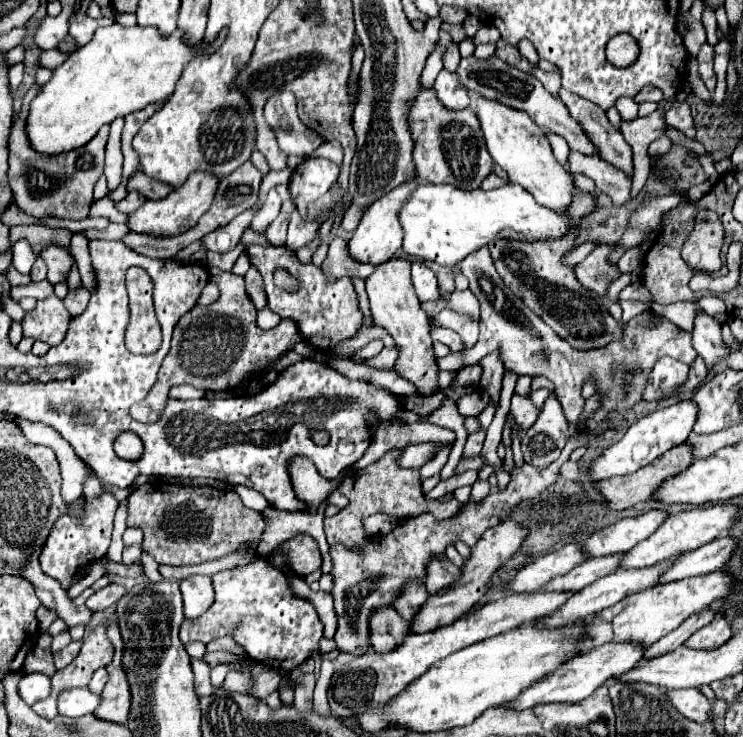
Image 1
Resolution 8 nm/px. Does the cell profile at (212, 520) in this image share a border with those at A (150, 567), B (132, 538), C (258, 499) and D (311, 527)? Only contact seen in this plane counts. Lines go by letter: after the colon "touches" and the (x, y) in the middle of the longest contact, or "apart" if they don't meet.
A: touches (151, 556)
B: touches (141, 530)
C: touches (243, 503)
D: touches (264, 530)

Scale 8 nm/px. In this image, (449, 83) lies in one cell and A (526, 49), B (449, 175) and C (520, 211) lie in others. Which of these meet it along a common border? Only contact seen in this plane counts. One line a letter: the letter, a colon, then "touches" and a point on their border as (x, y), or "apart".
A: apart
B: touches (446, 104)
C: apart

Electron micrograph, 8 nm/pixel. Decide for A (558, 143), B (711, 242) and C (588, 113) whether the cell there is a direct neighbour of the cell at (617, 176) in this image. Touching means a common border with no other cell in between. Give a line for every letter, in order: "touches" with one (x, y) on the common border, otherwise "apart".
A: touches (568, 158)
B: apart
C: touches (614, 164)

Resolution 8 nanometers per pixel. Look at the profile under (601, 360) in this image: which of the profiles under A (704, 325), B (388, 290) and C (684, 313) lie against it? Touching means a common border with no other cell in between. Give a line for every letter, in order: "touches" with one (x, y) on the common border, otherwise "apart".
A: touches (691, 343)
B: touches (436, 364)
C: touches (669, 320)

